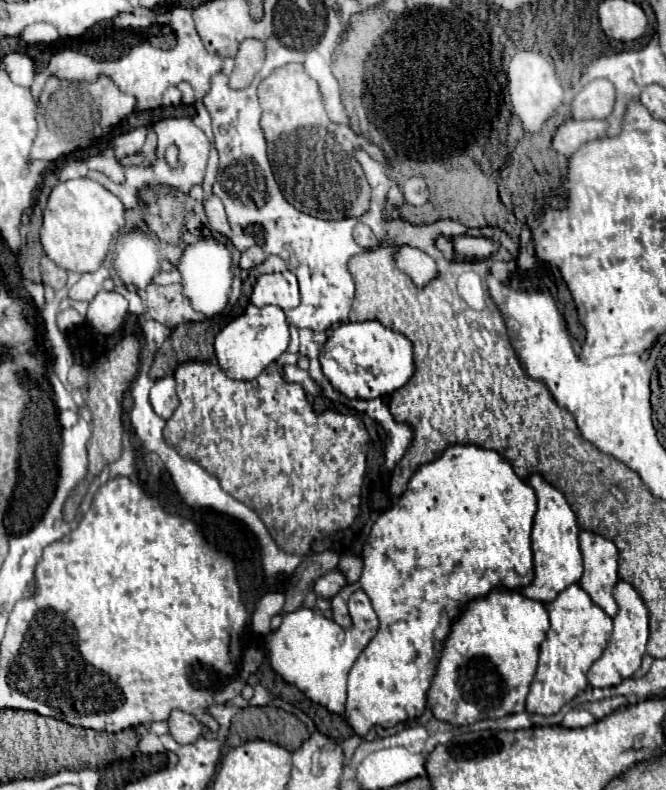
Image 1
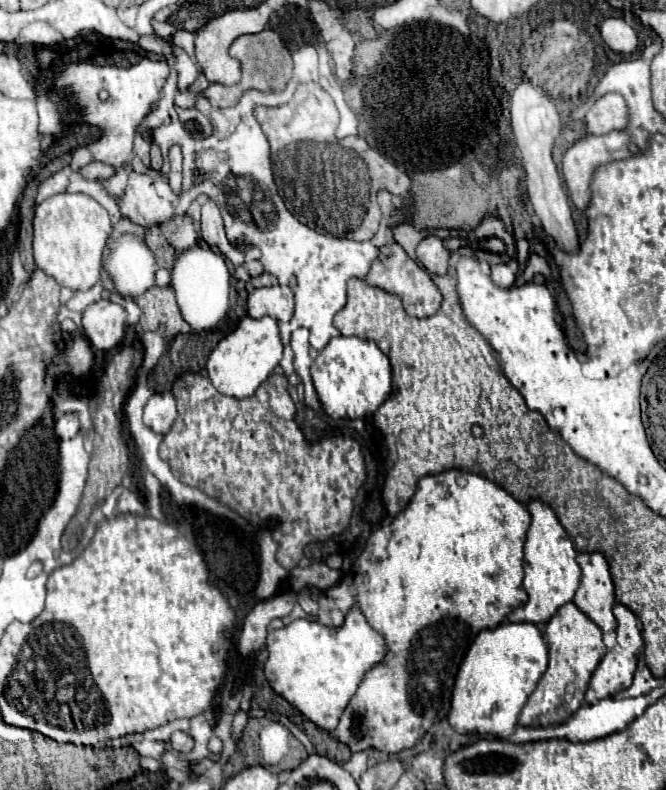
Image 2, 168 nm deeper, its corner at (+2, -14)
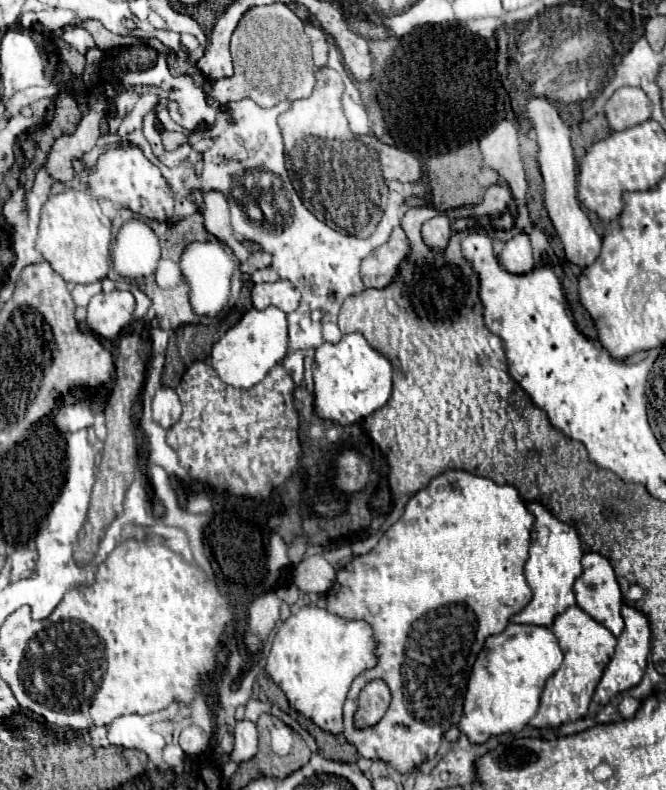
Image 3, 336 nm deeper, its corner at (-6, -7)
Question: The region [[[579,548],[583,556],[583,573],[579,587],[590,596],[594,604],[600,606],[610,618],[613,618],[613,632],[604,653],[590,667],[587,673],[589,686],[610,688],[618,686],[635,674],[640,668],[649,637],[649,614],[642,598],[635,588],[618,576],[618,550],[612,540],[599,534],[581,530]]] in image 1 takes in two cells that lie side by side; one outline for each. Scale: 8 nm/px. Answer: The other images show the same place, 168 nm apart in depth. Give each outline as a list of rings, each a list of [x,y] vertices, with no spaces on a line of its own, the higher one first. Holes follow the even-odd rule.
[[[581,530],[579,548],[583,556],[583,573],[579,587],[586,591],[594,604],[614,619],[618,613],[618,603],[613,590],[619,582],[616,545],[599,534]]]
[[[619,579],[614,587],[613,596],[618,603],[618,613],[613,619],[613,632],[608,640],[604,653],[590,667],[587,673],[589,686],[596,688],[610,688],[618,686],[635,674],[640,668],[649,637],[649,614],[642,598],[635,588],[626,581]]]

